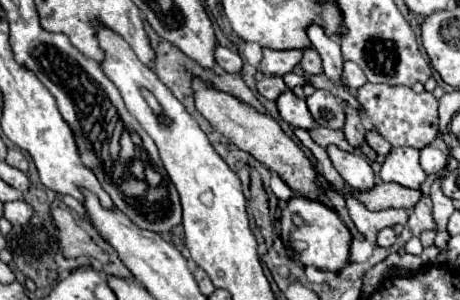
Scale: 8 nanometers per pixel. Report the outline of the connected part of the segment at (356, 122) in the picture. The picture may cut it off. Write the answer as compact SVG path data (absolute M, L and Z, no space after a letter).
M345 105L345 115L347 115L347 121L345 121L345 127L343 127L345 139L347 139L353 147L359 147L359 145L365 141L365 127L361 125L359 111L353 109L351 105Z

